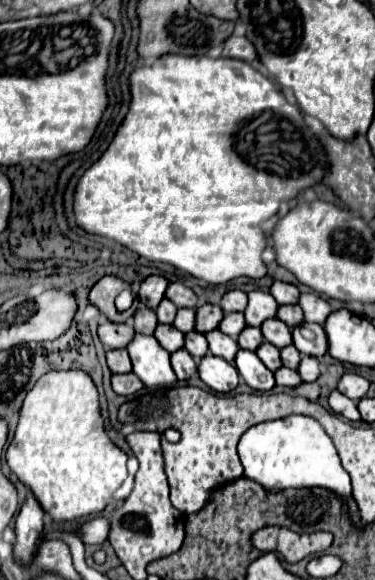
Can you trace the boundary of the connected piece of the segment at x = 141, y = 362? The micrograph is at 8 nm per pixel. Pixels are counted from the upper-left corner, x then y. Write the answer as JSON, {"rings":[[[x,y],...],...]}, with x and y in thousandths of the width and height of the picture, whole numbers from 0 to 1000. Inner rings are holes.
{"rings":[[[363,576],[341,597],[357,645],[384,659],[392,669],[459,669],[475,652],[453,628],[453,607],[427,597],[411,579]]]}

